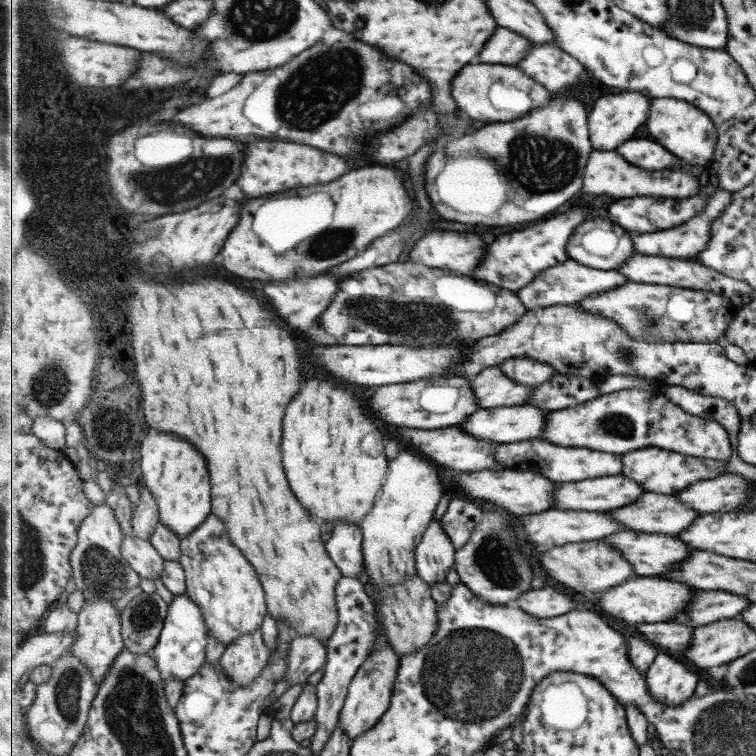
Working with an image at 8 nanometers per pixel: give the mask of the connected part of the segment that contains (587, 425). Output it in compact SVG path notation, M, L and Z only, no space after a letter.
M622 389L601 395L576 407L551 411L546 416L546 425L540 438L553 442L557 446L585 447L619 455L645 447L659 447L665 450L677 451L684 455L715 460L728 460L733 453L732 438L720 422L695 416L677 406L660 390L651 389Z

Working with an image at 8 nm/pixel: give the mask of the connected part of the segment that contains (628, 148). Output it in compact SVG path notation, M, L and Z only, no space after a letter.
M629 140L617 150L625 154L625 158L629 158L629 162L633 162L635 166L647 170L663 170L679 162L679 158L673 156L673 152L651 140Z

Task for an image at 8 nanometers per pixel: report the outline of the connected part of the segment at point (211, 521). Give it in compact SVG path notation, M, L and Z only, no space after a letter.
M210 514L196 532L183 538L180 563L186 574L187 594L201 607L205 623L209 624L208 634L222 641L225 648L261 628L268 613L264 584L253 564L230 538L224 520Z

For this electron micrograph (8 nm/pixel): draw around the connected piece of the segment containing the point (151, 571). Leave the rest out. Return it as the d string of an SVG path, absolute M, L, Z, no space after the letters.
M124 534L121 554L124 560L140 575L141 579L151 581L162 579L165 560L150 540L139 538L135 534Z

